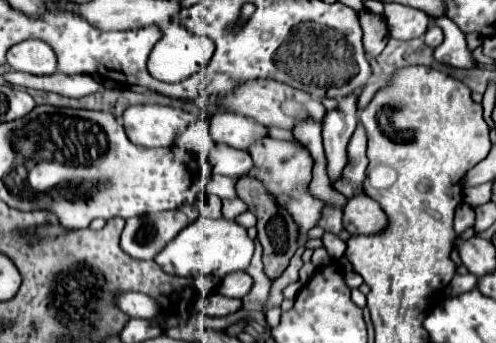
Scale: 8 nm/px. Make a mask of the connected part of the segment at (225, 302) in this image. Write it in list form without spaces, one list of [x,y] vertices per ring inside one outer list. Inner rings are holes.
[[[211,295],[207,297],[207,305],[205,305],[205,313],[207,315],[215,315],[215,317],[221,317],[221,315],[229,315],[229,313],[235,313],[243,307],[241,299],[231,299],[231,297],[225,297],[225,295]]]

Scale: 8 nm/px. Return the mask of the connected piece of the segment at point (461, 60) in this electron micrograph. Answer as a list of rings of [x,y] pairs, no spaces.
[[[447,17],[435,19],[435,23],[445,33],[445,41],[435,49],[435,59],[441,61],[441,63],[449,63],[453,67],[463,67],[463,69],[477,67],[479,63],[473,57],[473,51],[469,49],[467,39],[461,33],[461,29],[453,21],[449,21]]]

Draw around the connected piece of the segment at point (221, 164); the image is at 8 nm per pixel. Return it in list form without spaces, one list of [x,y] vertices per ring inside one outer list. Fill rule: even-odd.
[[[217,145],[211,153],[211,169],[213,173],[227,175],[227,177],[249,177],[251,169],[255,169],[255,163],[251,161],[251,155],[247,151],[233,149],[229,145]]]

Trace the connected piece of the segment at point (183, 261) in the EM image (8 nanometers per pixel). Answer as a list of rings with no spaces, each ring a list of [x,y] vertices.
[[[199,217],[195,223],[187,225],[155,261],[159,267],[171,275],[181,275],[181,277],[199,277],[199,275],[217,275],[225,277],[233,271],[245,271],[251,263],[253,257],[253,241],[247,235],[247,229],[241,227],[237,221],[219,217],[219,219],[209,219],[209,217]]]

